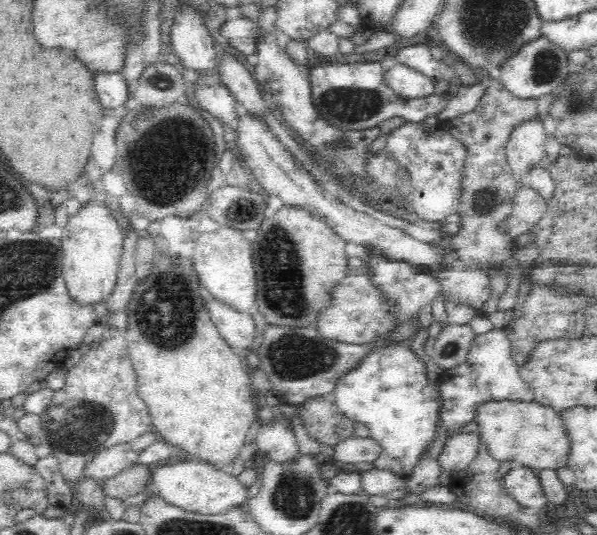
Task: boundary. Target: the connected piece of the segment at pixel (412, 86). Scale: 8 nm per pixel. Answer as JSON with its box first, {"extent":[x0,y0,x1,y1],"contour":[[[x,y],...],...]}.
{"extent":[384,61,440,97],"contour":[[[389,61],[384,71],[384,81],[402,97],[425,97],[440,91],[438,86],[415,69],[396,61]]]}

